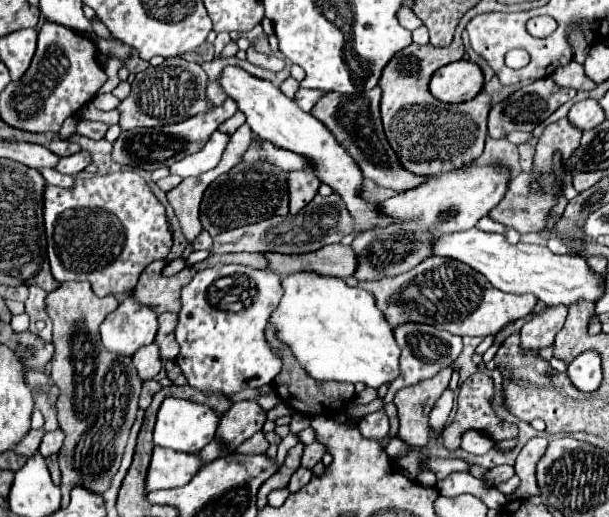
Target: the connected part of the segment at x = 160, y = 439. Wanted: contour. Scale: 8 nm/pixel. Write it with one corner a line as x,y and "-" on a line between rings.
167,397
161,403
159,413
157,413
157,423
153,429
153,443
159,447
183,451
183,453
197,453
213,439
217,421
219,421
219,415
215,415
215,411
207,405
197,405
197,403
191,403
185,399

